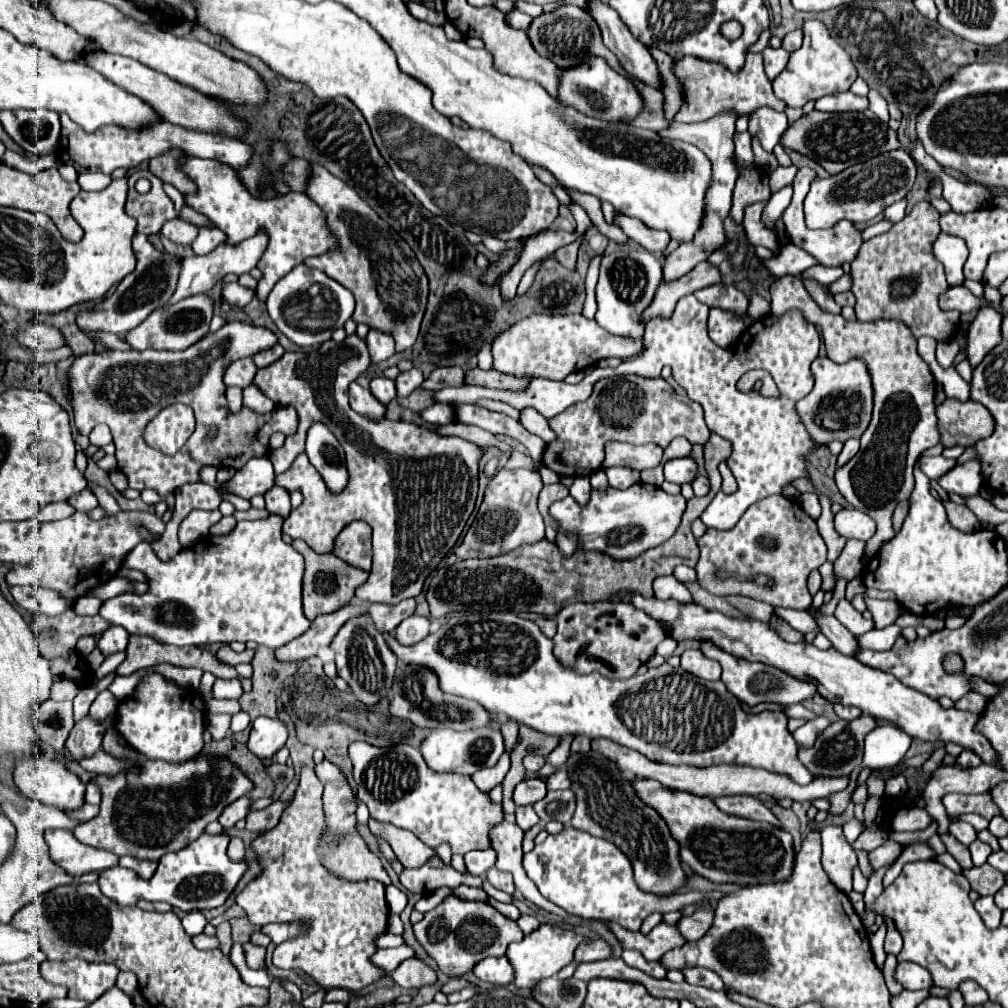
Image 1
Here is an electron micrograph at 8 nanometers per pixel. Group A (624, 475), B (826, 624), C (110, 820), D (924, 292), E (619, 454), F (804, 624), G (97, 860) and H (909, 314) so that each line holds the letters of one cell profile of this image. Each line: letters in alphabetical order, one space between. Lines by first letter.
A
B
C
D H
E
F
G

